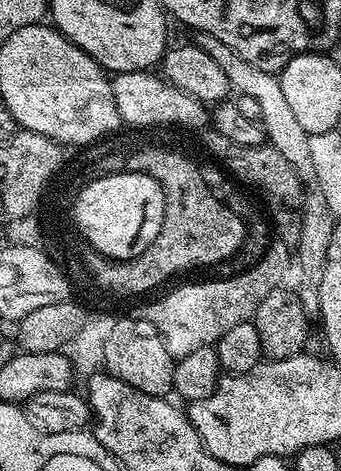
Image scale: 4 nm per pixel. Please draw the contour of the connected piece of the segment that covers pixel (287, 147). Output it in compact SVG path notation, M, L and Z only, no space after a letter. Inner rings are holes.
M199 32L195 36L194 43L206 51L214 63L218 64L230 82L231 88L237 94L250 95L257 101L258 108L262 110L259 122L264 127L267 144L282 153L282 158L290 163L290 167L297 172L301 179L311 178L312 164L310 163L310 143L308 142L310 135L306 131L302 131L301 125L298 124L298 118L293 114L292 108L286 100L286 94L282 91L279 76L247 63L236 51L227 47L226 43L222 43L220 39L216 39L209 33Z

